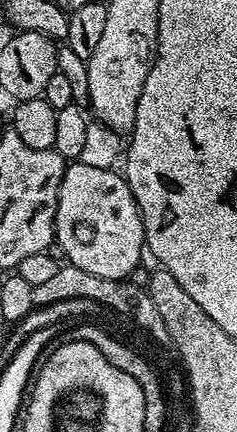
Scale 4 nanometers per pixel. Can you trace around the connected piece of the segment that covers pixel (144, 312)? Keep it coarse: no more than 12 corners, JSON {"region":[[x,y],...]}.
{"region":[[67,263],[32,290],[39,308],[92,298],[166,340],[152,298],[129,279],[96,278]]}

